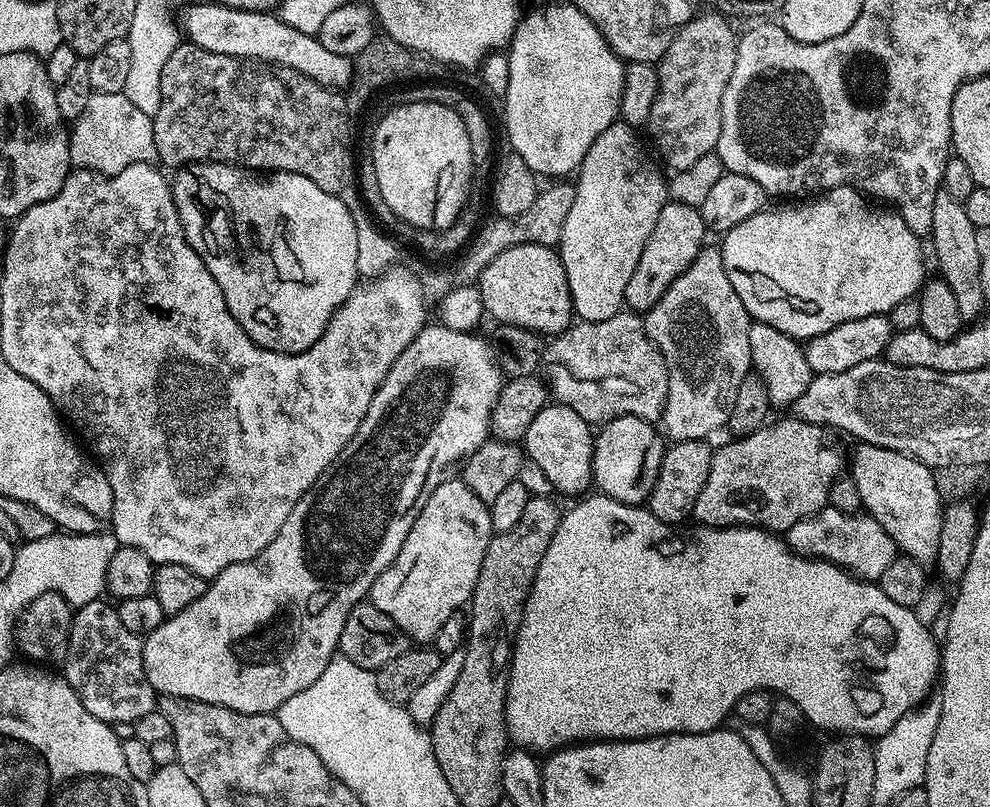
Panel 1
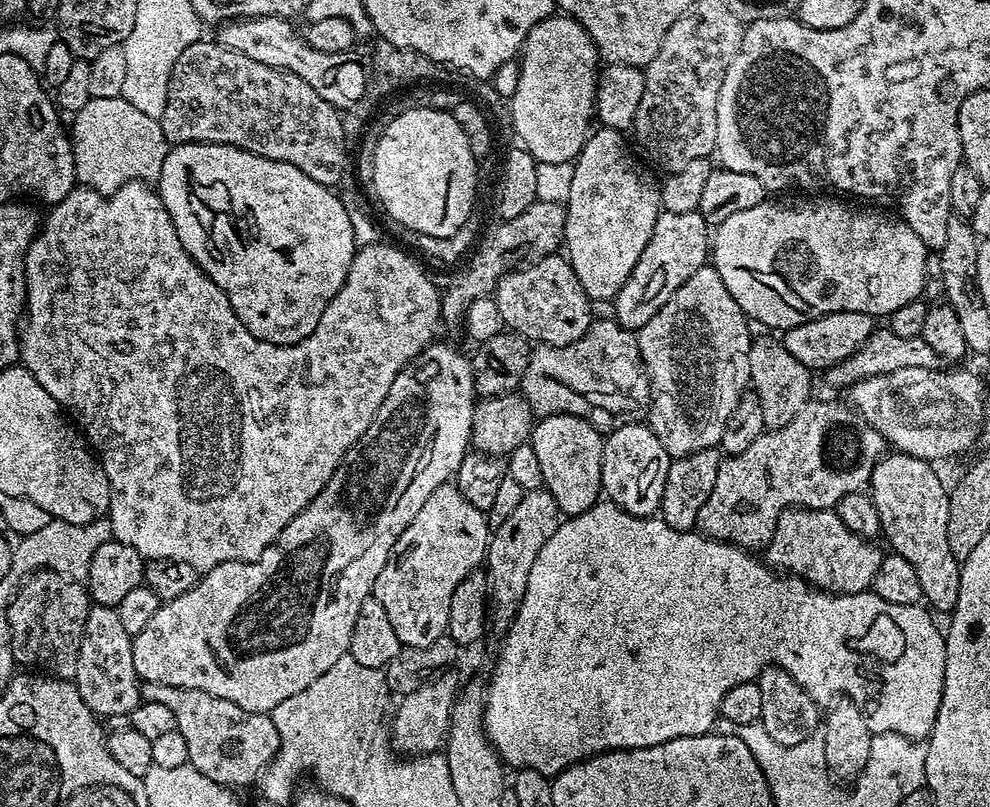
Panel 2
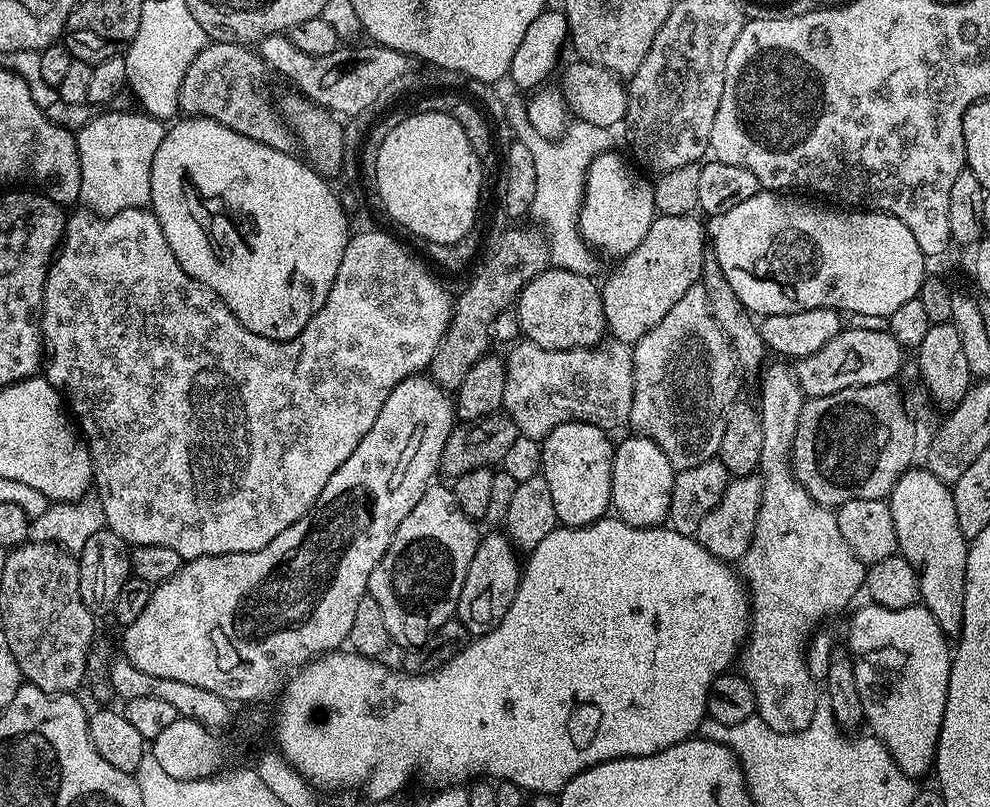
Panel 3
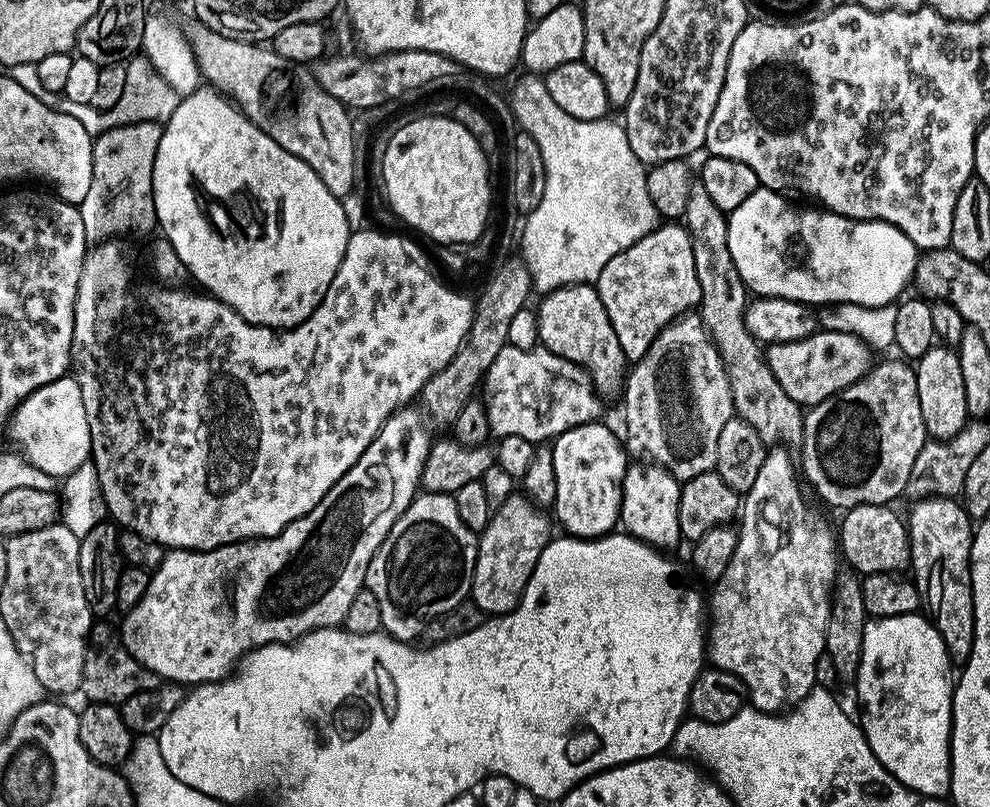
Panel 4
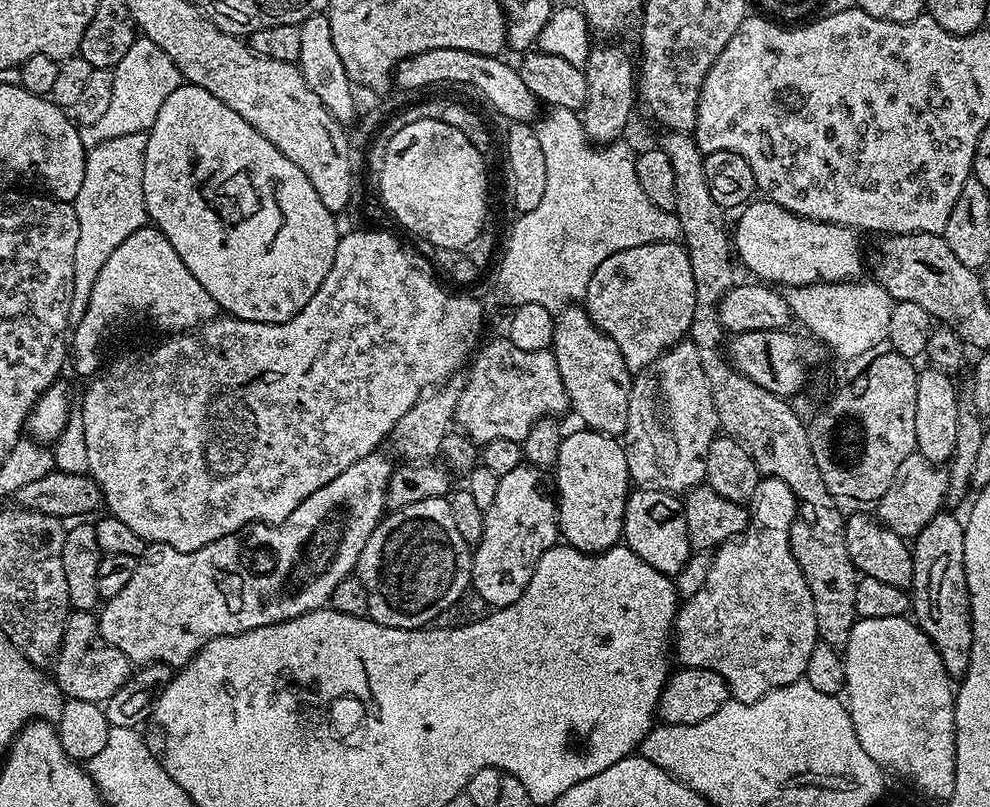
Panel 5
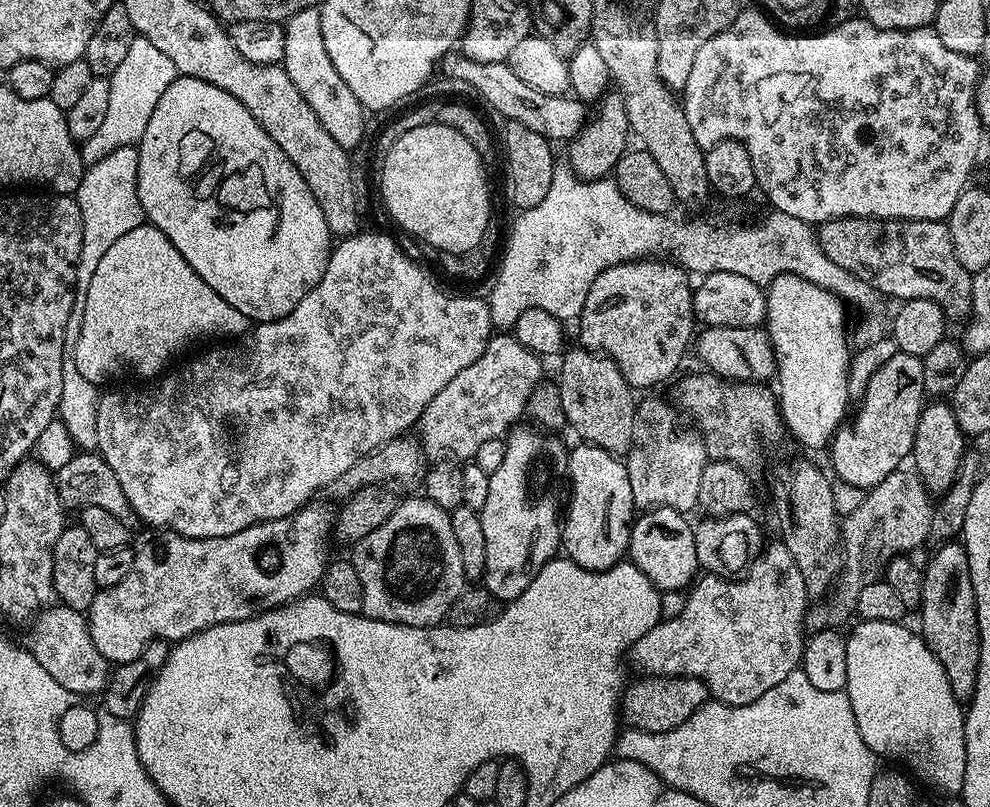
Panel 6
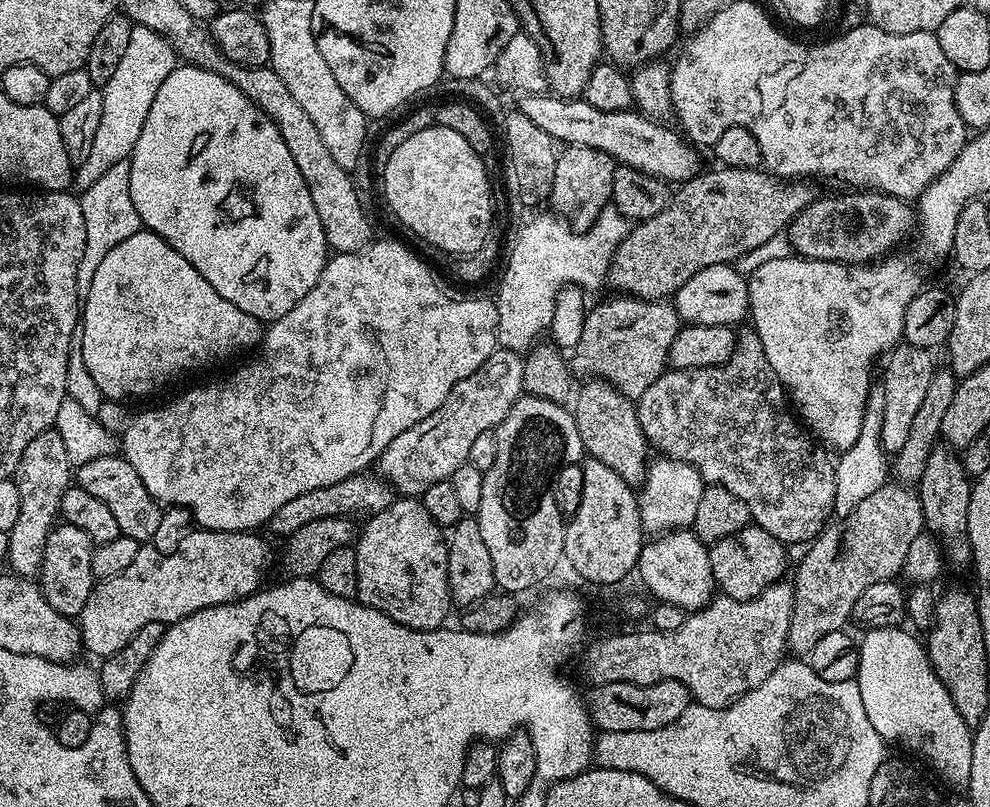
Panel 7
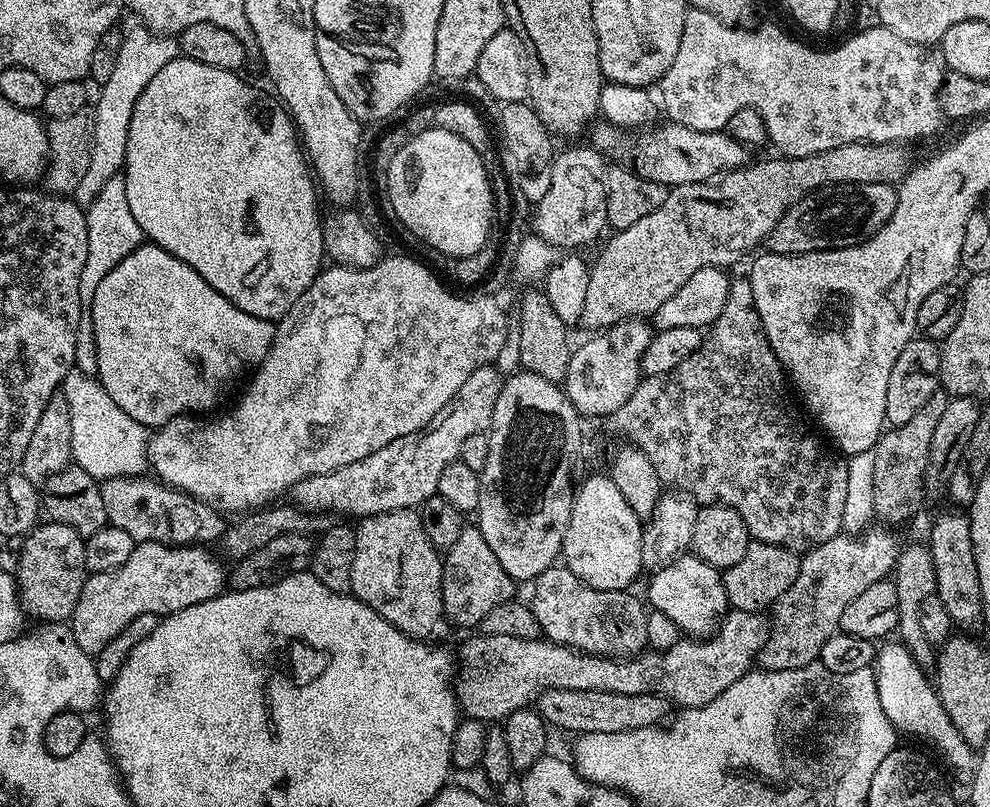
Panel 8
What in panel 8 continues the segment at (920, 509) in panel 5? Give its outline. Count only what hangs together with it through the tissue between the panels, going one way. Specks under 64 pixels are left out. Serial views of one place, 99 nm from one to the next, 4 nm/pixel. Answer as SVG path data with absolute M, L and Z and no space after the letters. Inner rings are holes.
M872 526L858 535L841 532L809 549L802 557L794 586L776 599L771 609L768 640L762 646L758 664L763 671L798 670L819 661L822 646L838 632L846 606L874 582L893 571L900 542L891 529Z

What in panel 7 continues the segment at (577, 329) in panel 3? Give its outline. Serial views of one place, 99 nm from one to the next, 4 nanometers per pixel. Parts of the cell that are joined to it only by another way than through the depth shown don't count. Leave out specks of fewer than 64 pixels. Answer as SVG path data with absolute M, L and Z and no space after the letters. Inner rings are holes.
M588 378L583 382L585 384L581 388L579 385L574 392L574 415L578 438L582 438L585 453L591 459L602 462L602 466L610 466L610 470L628 484L643 484L650 463L650 445L636 417L635 403L605 380Z

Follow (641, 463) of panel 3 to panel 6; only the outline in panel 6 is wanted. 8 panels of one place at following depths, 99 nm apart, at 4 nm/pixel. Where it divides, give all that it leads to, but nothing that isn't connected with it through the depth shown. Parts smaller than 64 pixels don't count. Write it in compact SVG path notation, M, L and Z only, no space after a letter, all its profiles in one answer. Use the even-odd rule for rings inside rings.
M650 508L632 521L627 559L654 582L661 592L687 589L697 579L698 565L694 554L694 528L685 513L673 508Z

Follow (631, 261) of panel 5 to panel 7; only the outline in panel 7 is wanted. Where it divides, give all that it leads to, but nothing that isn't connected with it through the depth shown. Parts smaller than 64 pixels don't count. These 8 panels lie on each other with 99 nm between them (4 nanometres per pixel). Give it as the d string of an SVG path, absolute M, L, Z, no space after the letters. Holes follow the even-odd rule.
M623 294L611 298L613 300L604 300L597 308L588 308L588 316L582 326L582 338L578 338L578 346L574 350L573 356L576 357L571 357L570 364L577 373L585 372L585 377L605 380L635 402L642 394L646 394L646 390L650 390L650 386L654 386L654 382L669 367L670 346L681 330L682 321L676 313L675 303L668 300L637 300L634 296Z

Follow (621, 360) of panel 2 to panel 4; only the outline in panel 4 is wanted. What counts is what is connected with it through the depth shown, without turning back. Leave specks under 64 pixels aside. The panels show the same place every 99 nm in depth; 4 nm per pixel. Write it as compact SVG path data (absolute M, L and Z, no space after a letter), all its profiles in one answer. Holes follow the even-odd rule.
M505 346L485 372L482 392L483 388L486 428L496 438L526 438L536 446L539 440L551 442L574 426L591 424L601 419L602 400L592 387L588 373L543 346Z

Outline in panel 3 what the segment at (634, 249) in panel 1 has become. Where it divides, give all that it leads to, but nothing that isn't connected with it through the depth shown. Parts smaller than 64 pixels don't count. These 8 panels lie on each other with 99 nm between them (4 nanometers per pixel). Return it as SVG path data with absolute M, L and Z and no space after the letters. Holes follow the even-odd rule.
M616 150L598 154L590 162L584 179L584 201L580 203L580 237L597 253L623 258L646 238L652 221L656 219L654 184L647 175L639 176L631 163L627 164Z

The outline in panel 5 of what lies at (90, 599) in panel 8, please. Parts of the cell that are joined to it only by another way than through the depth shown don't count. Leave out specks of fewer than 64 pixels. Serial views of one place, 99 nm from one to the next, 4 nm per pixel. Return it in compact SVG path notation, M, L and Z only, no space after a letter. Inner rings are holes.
M379 451L371 452L366 458L354 462L354 466L342 470L342 474L338 474L338 478L326 482L326 486L322 486L322 490L314 490L314 494L310 494L310 498L306 498L306 502L302 502L302 506L298 506L298 510L294 510L294 514L290 514L290 518L286 518L281 524L267 526L249 524L244 531L226 534L222 538L202 546L202 550L194 550L193 552L174 550L174 546L166 546L165 544L148 544L143 556L137 559L136 569L134 575L130 577L130 583L118 594L114 594L114 598L103 601L102 607L99 609L98 619L102 638L106 638L106 642L110 646L122 650L122 654L126 654L133 665L143 666L159 662L169 664L172 669L179 670L204 649L206 642L210 642L214 638L236 636L239 632L254 630L258 626L270 626L290 618L298 618L302 614L325 607L332 599L334 586L338 586L338 582L342 582L342 578L353 575L355 568L352 567L359 562L360 556L365 555L366 538L370 538L370 534L385 515L388 479L392 476L394 464L393 461L390 462L386 457L380 455Z

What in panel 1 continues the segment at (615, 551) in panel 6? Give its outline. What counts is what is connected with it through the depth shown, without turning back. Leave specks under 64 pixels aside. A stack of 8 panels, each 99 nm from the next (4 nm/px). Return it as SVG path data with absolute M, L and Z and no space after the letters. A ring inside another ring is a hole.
M549 402L542 410L538 410L538 418L530 422L522 447L527 459L538 462L538 466L542 466L546 478L550 478L552 487L557 493L561 492L564 496L576 498L587 493L594 484L592 478L593 439L593 425L587 424L577 412L570 410L570 406Z

